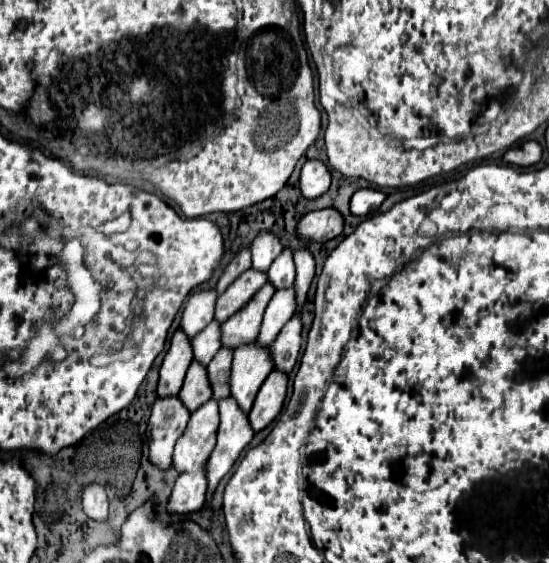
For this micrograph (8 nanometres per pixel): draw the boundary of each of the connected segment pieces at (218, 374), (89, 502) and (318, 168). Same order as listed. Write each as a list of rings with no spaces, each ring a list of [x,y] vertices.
[[[220,347],[214,355],[212,363],[208,363],[208,379],[214,391],[214,399],[222,399],[230,393],[230,365],[232,365],[232,349]]]
[[[90,481],[82,487],[84,513],[94,521],[104,521],[108,517],[108,499],[102,485]]]
[[[310,159],[304,163],[302,173],[300,173],[300,189],[302,195],[308,199],[316,199],[320,195],[324,195],[328,191],[332,183],[332,175],[330,169],[326,167],[326,163],[318,161],[318,159]]]

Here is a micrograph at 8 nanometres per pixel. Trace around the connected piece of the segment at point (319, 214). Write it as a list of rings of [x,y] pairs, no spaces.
[[[328,207],[320,211],[310,211],[306,213],[300,223],[298,223],[298,235],[310,241],[330,241],[338,237],[344,229],[344,217],[340,211]]]

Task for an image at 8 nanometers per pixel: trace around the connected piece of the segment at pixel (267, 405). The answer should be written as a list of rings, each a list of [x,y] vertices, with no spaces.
[[[274,369],[262,383],[250,409],[250,423],[254,431],[262,431],[282,411],[286,389],[288,389],[288,375],[280,369]]]

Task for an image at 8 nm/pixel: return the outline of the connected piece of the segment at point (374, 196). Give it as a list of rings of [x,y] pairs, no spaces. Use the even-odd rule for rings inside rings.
[[[358,189],[352,195],[350,211],[354,215],[370,215],[370,213],[378,211],[378,207],[382,205],[384,199],[386,199],[386,195],[382,191],[376,191],[376,189]]]

